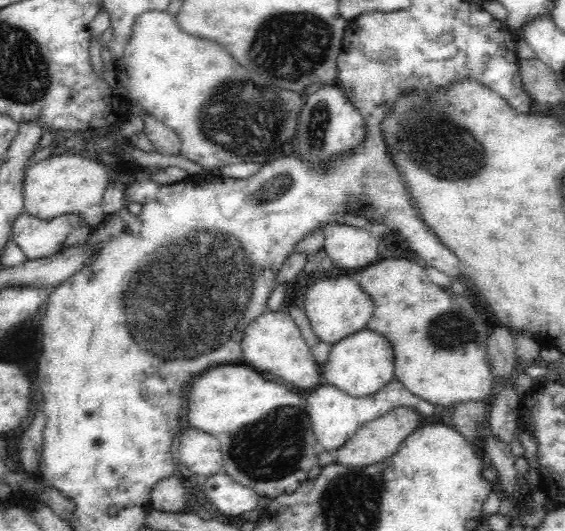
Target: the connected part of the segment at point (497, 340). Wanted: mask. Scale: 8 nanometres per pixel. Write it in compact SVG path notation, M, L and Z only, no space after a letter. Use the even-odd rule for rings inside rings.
M495 327L487 338L486 348L494 378L505 380L516 364L514 331L507 327Z

